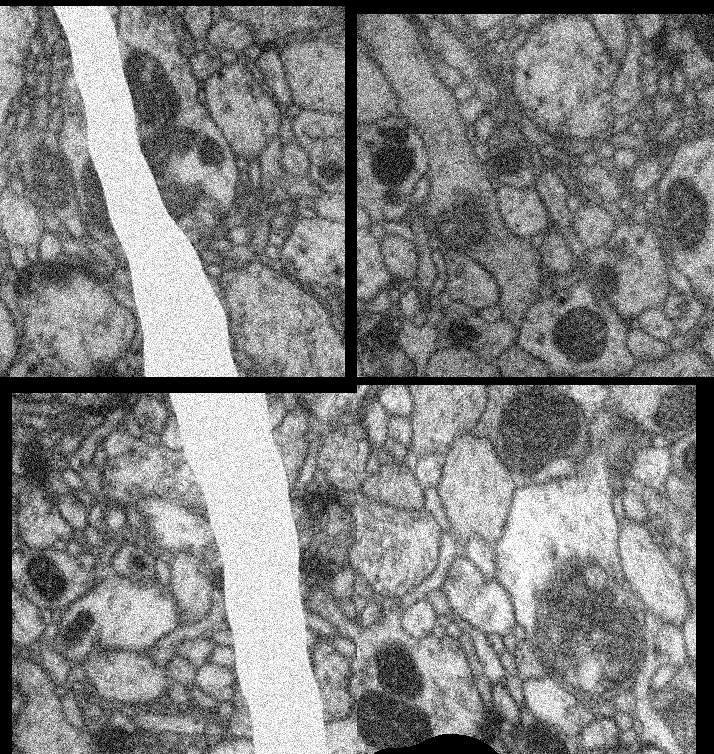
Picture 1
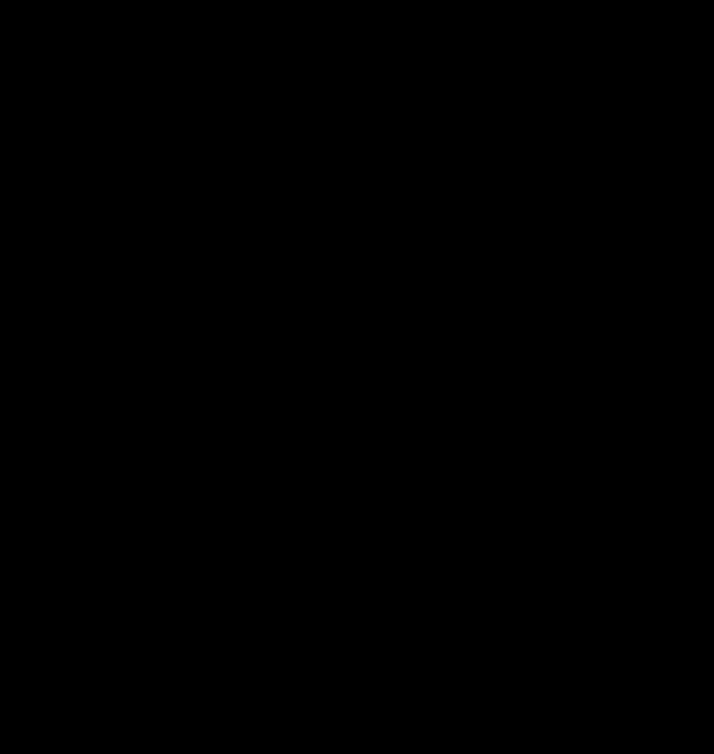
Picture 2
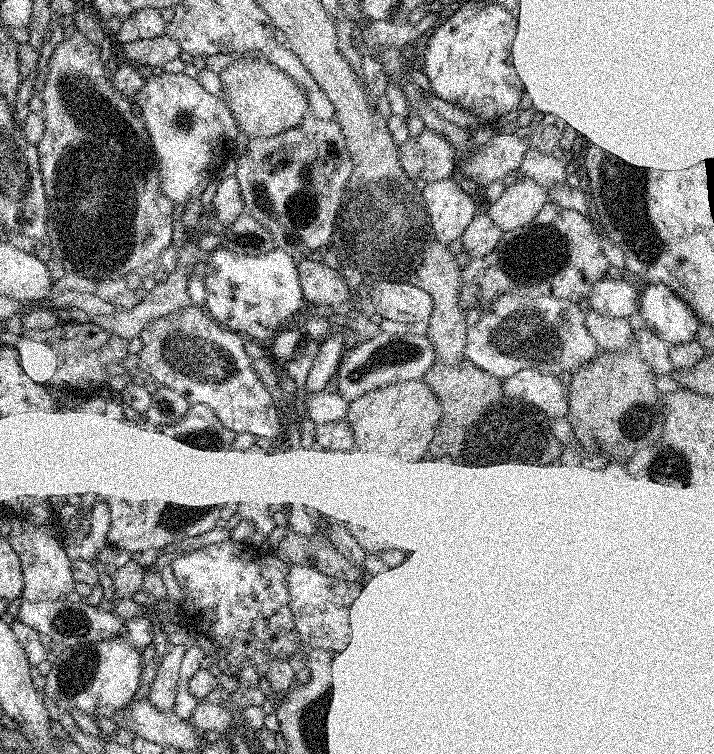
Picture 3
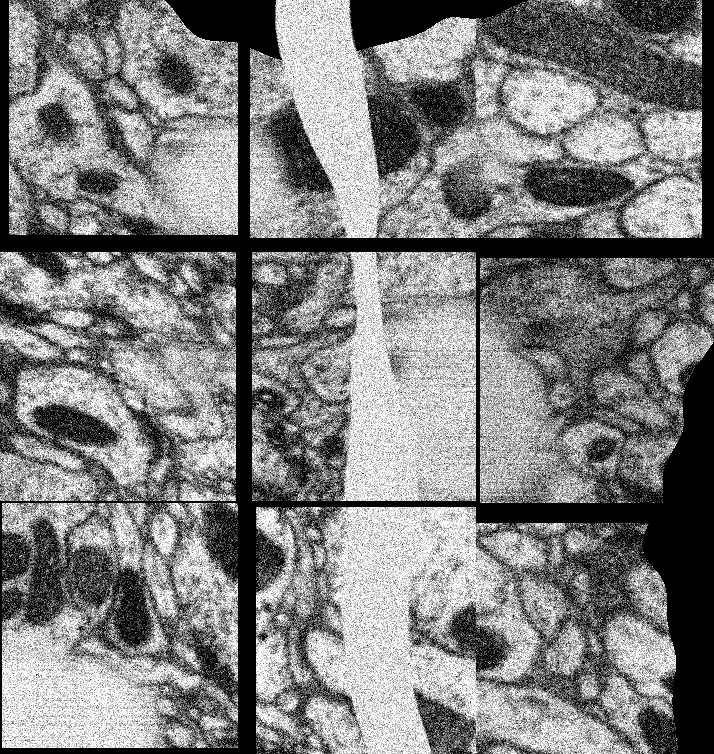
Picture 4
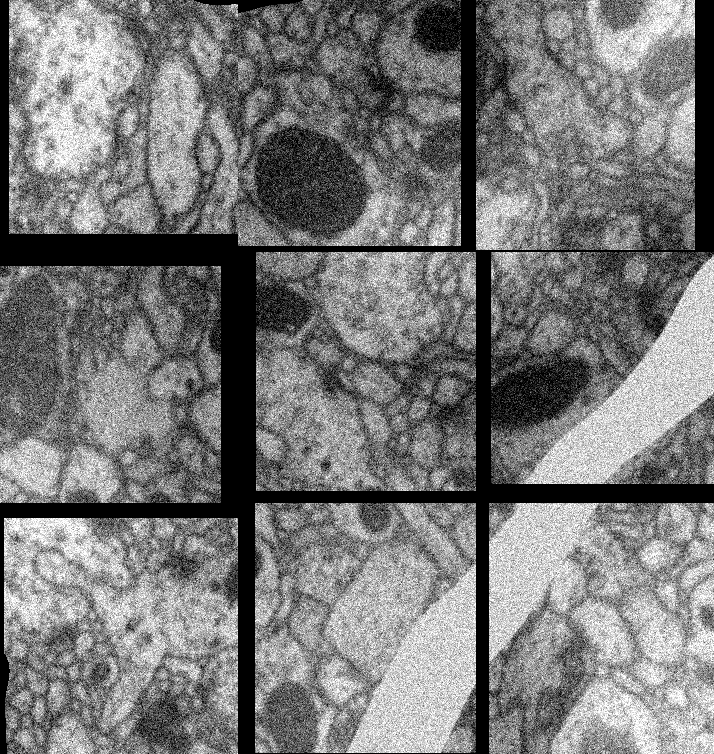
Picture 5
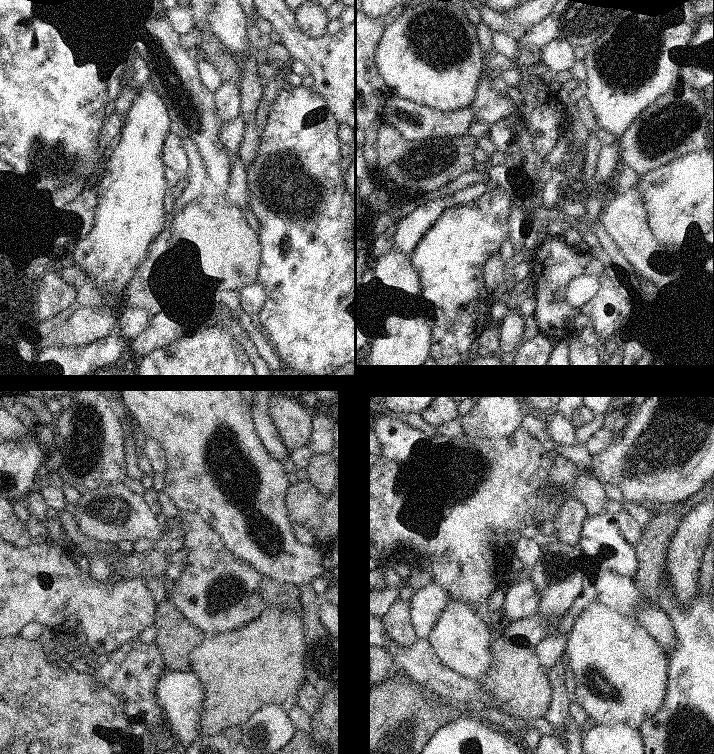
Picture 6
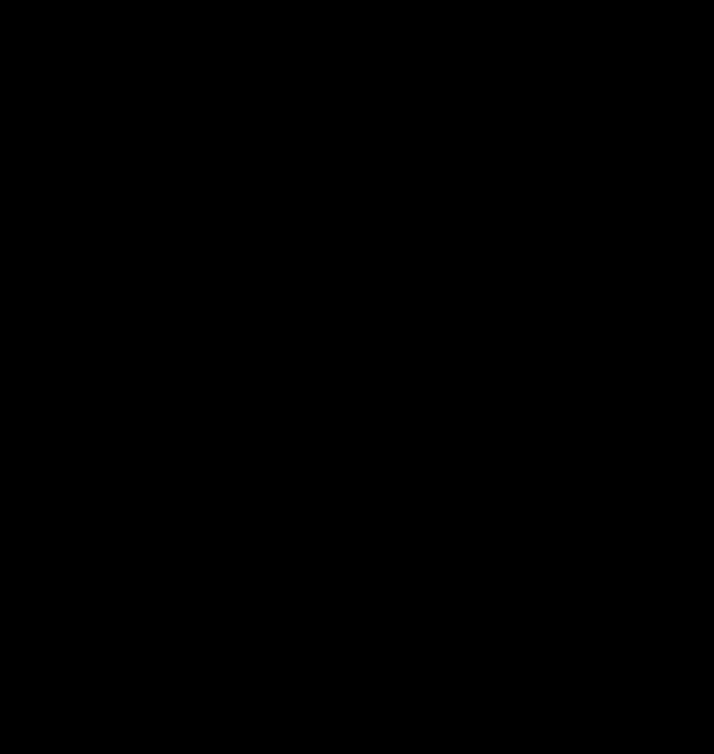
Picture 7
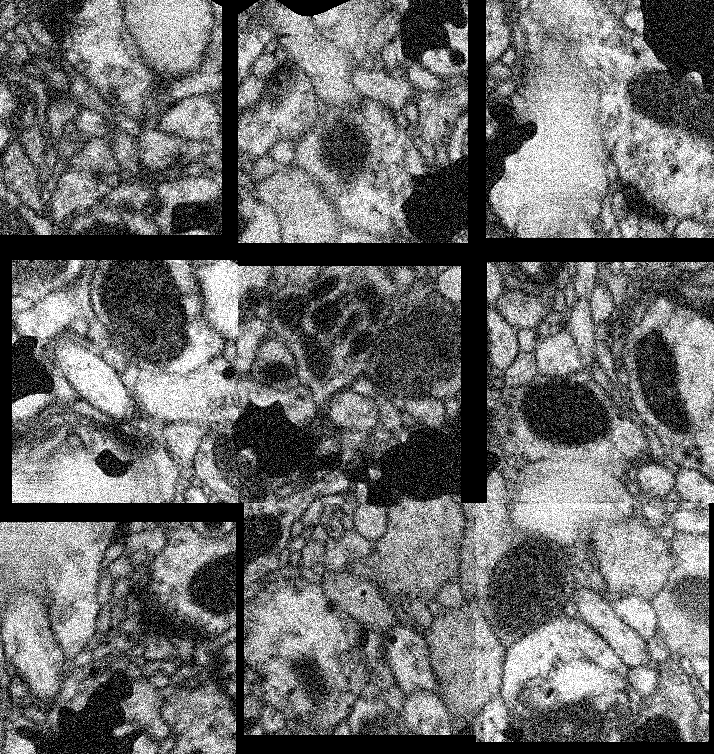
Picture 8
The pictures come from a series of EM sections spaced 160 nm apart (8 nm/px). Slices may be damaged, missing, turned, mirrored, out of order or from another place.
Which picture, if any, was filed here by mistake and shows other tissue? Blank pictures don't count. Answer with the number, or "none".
4

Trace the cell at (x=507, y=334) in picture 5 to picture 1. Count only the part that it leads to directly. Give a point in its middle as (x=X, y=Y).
(x=557, y=255)

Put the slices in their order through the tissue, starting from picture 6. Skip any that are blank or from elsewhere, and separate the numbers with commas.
6, 5, 8, 3, 1

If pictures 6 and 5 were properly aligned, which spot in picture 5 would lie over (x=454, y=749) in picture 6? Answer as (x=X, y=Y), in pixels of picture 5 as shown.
(x=589, y=725)

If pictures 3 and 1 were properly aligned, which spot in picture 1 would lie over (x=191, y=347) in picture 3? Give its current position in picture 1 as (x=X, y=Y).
(x=273, y=311)

